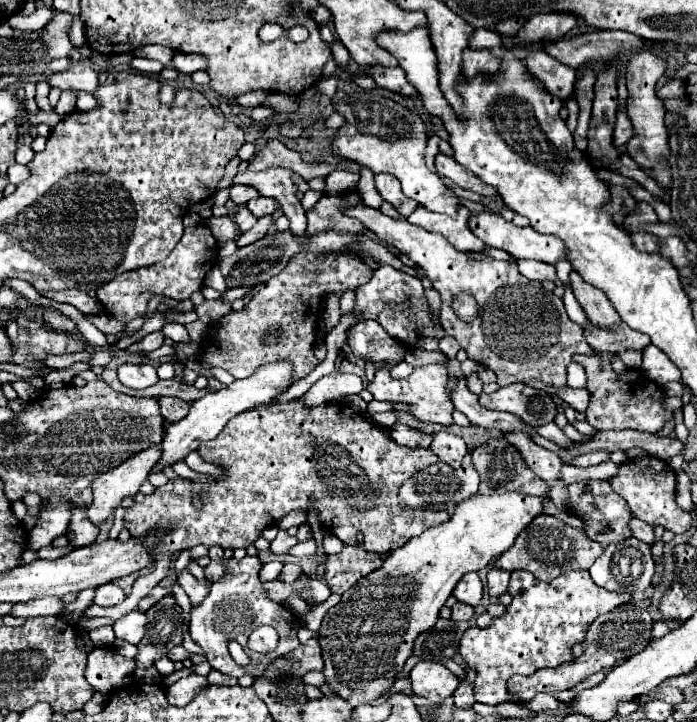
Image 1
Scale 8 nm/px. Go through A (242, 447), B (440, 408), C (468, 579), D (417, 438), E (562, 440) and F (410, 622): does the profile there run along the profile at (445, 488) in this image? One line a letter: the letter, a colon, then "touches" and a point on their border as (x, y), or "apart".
A: touches (414, 509)
B: apart
C: apart
D: apart
E: apart
F: touches (463, 500)

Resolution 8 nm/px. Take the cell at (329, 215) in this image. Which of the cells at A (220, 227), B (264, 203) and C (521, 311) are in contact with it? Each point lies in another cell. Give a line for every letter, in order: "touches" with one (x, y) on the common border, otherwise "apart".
A: apart
B: apart
C: touches (353, 216)

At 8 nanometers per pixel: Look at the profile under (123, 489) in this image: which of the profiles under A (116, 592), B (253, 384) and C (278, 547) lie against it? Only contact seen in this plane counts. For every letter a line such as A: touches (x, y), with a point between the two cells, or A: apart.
A: apart
B: touches (159, 458)
C: apart

